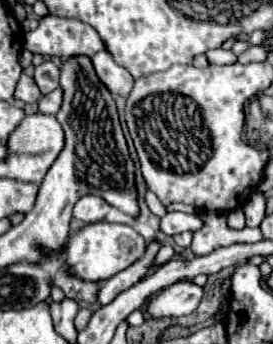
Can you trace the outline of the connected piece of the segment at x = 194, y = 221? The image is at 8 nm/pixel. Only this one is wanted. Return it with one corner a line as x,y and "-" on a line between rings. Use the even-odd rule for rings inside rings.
168,212
160,224
160,230
166,236
174,236
174,234
180,234
186,230
194,232
200,228
202,228
202,220
196,214
186,214
186,212

